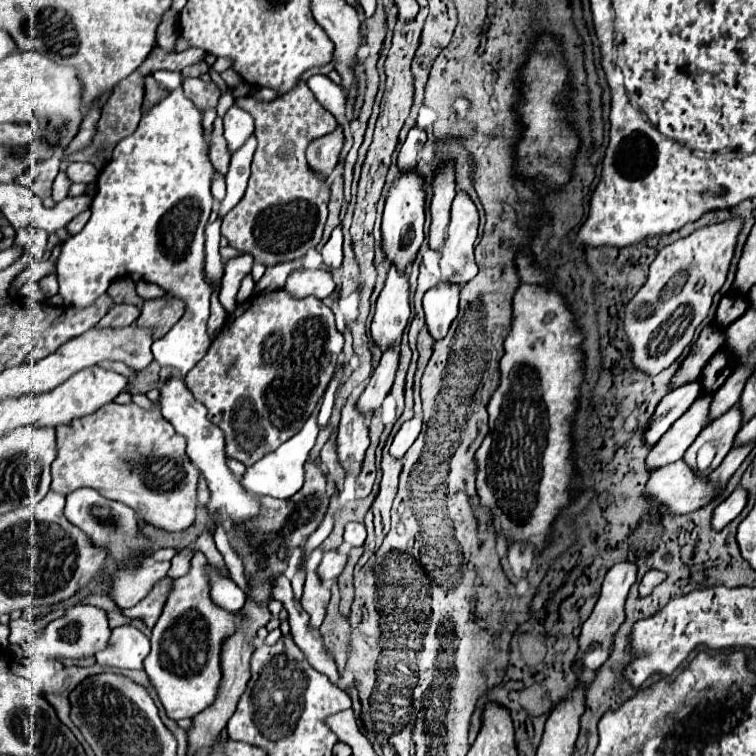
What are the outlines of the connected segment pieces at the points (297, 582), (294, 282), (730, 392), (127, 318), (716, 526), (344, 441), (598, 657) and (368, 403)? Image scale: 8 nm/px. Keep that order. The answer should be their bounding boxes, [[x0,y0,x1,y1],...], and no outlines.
[[291,566,306,601],[285,268,335,300],[709,368,753,422],[95,304,139,330],[711,488,747,532],[337,402,369,480],[577,560,637,686],[357,348,399,416]]

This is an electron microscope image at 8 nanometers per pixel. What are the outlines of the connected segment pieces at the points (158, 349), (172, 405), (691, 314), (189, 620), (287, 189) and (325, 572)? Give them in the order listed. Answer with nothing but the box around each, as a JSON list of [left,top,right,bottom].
[[57,88,213,376],[159,374,259,528],[623,218,743,374],[143,552,235,720],[221,82,337,266],[317,550,347,582]]

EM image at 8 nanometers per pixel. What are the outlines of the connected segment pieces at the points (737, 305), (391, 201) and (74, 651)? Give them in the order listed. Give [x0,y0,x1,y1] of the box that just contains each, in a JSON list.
[[713,294,747,328],[381,170,425,272],[35,604,111,660]]

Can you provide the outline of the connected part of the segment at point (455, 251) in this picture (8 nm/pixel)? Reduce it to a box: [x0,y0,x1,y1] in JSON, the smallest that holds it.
[441,190,479,282]

